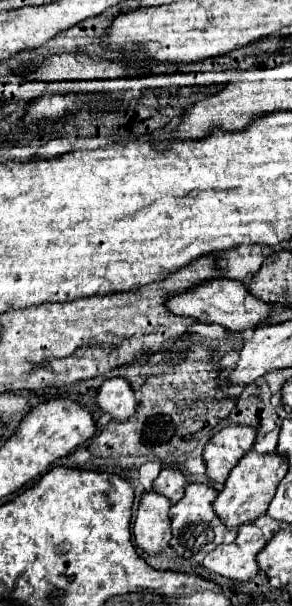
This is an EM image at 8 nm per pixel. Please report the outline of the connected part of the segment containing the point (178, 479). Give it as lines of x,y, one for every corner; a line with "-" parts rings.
163,468
161,474
157,476
157,480
153,482
153,488
157,488
157,492
163,492
173,504
179,502
185,494
187,488
187,478
181,470
175,468

